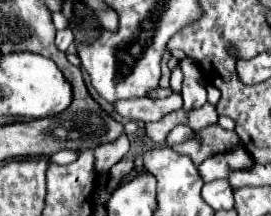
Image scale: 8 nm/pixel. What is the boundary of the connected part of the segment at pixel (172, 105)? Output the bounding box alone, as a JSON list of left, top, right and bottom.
[115,95,183,123]

